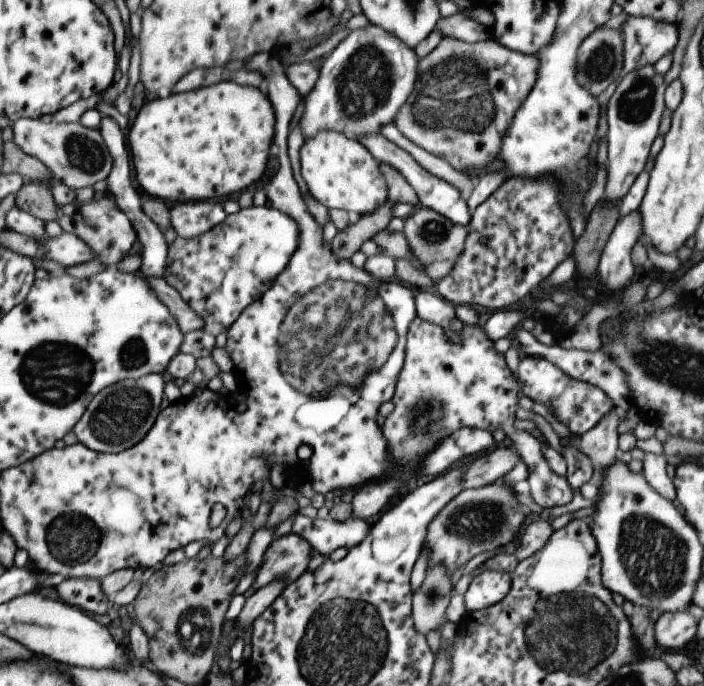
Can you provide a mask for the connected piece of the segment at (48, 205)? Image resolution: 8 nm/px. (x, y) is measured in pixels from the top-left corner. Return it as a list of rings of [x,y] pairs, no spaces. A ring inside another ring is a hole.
[[[23,183],[14,194],[14,206],[43,222],[56,220],[57,205],[51,196],[50,188],[41,183]]]

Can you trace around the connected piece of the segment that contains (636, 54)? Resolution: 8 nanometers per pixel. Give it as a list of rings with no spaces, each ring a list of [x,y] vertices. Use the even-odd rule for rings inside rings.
[[[625,16],[619,32],[623,36],[620,73],[623,76],[671,54],[678,39],[676,23],[661,22],[647,16]]]

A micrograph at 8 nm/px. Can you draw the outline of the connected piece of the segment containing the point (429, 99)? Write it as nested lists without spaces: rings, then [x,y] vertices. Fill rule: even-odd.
[[[443,37],[417,62],[413,90],[392,123],[406,141],[444,160],[453,170],[478,178],[497,158],[503,132],[537,80],[537,66],[536,55],[505,48],[492,38],[469,44]]]

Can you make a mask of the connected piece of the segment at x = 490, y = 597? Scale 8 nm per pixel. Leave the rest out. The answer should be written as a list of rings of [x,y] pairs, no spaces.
[[[487,569],[471,579],[463,595],[463,605],[467,614],[476,613],[497,604],[510,589],[511,577],[505,572]]]

